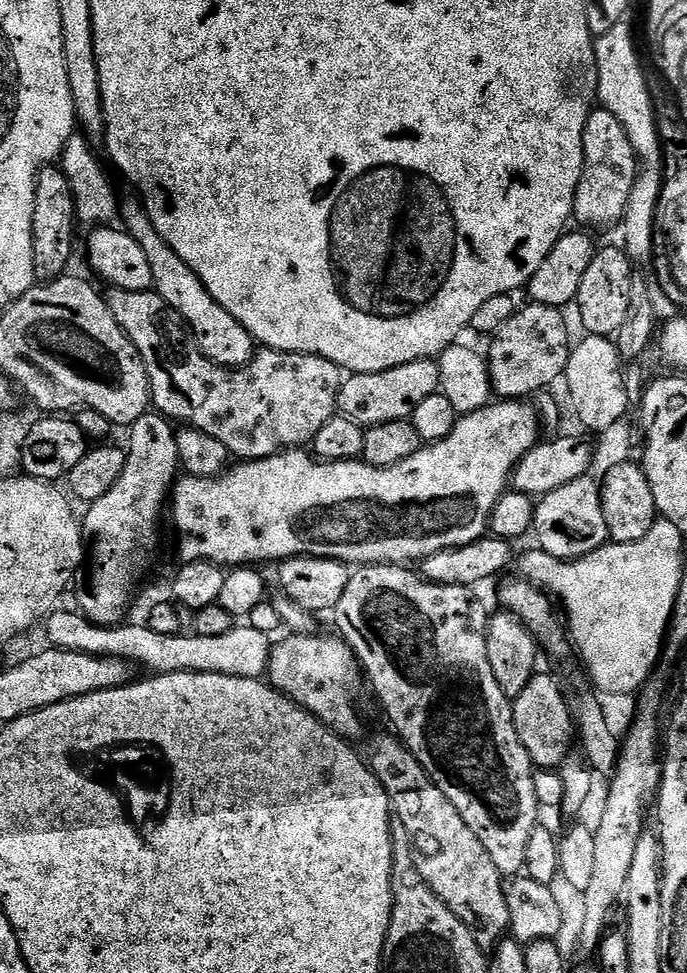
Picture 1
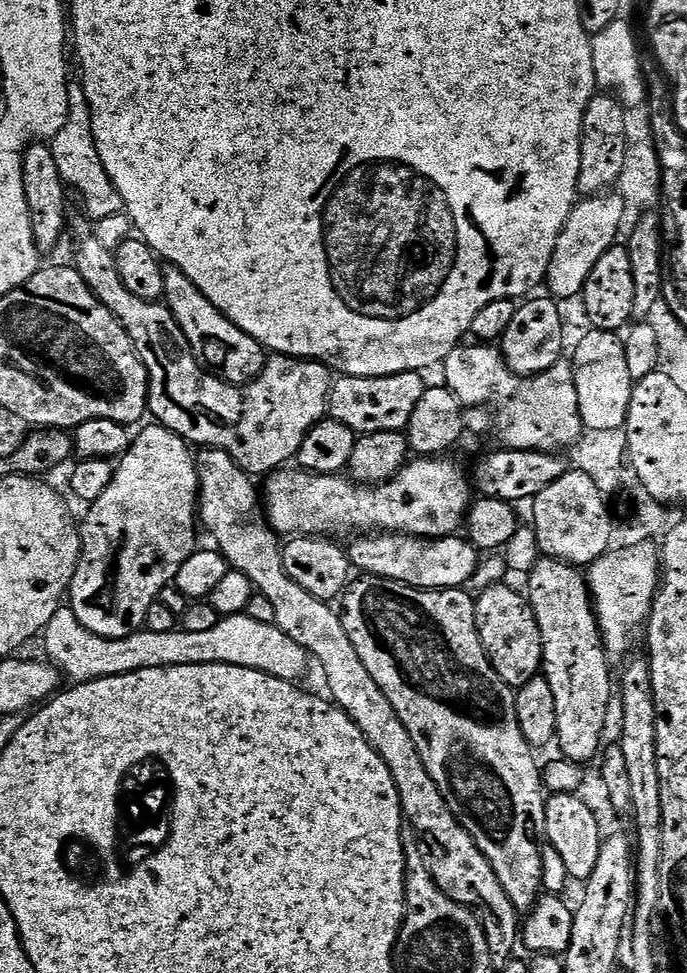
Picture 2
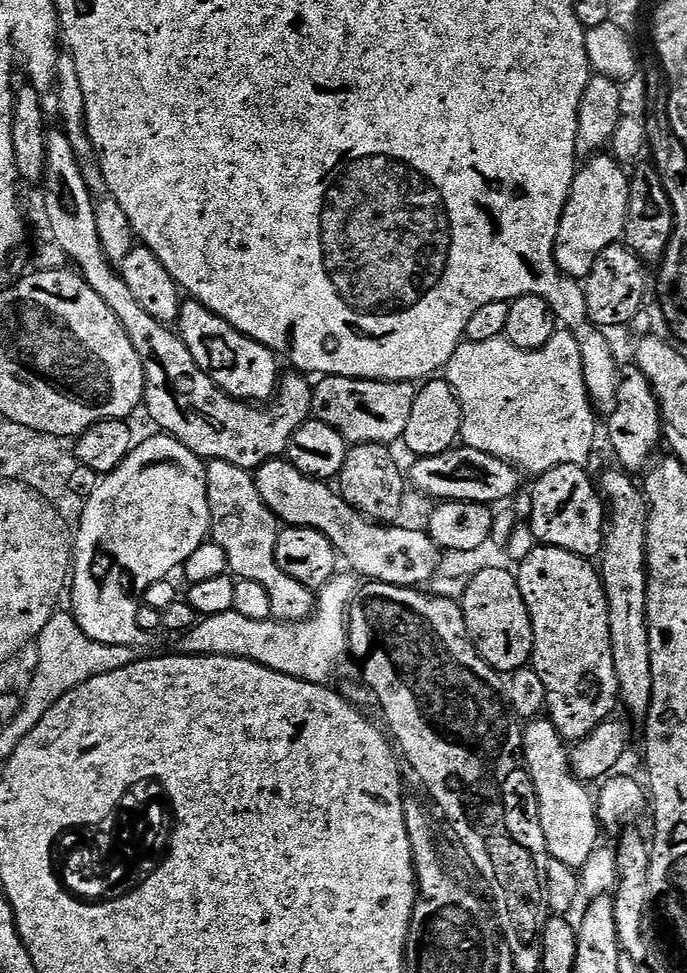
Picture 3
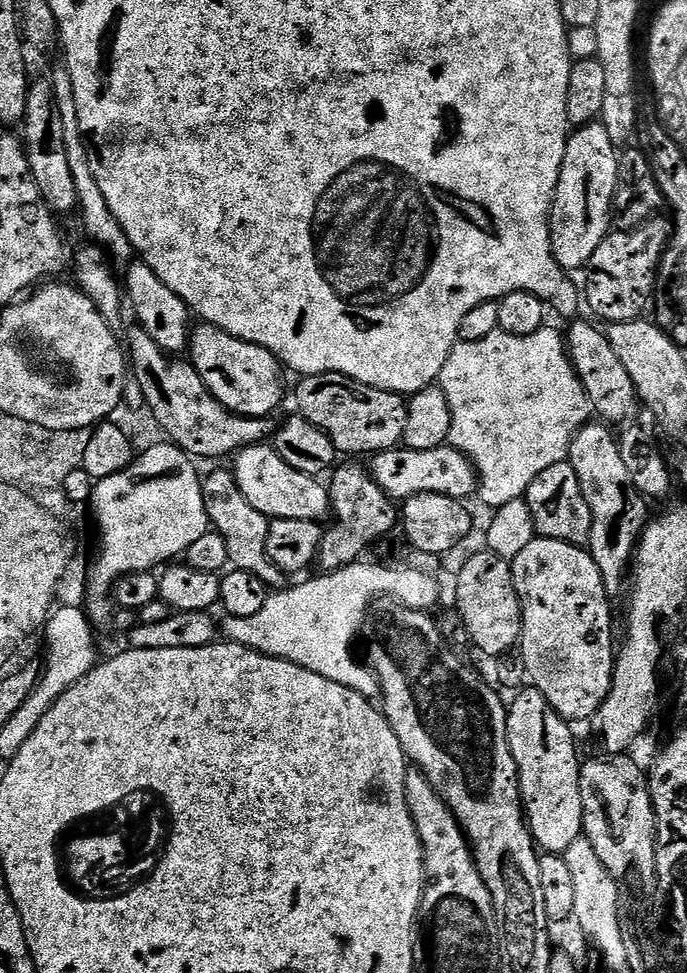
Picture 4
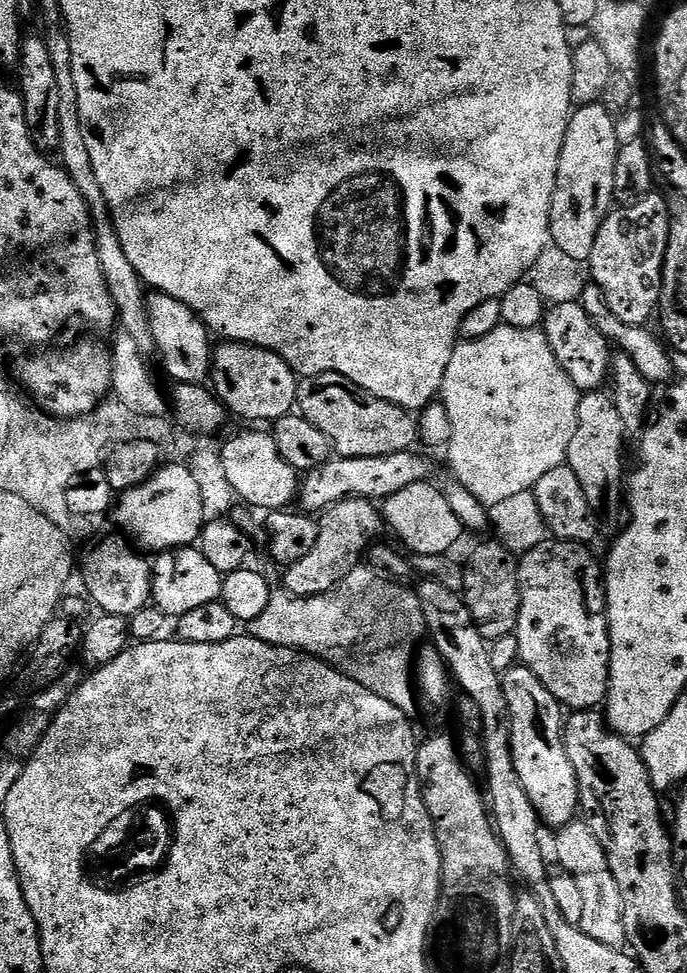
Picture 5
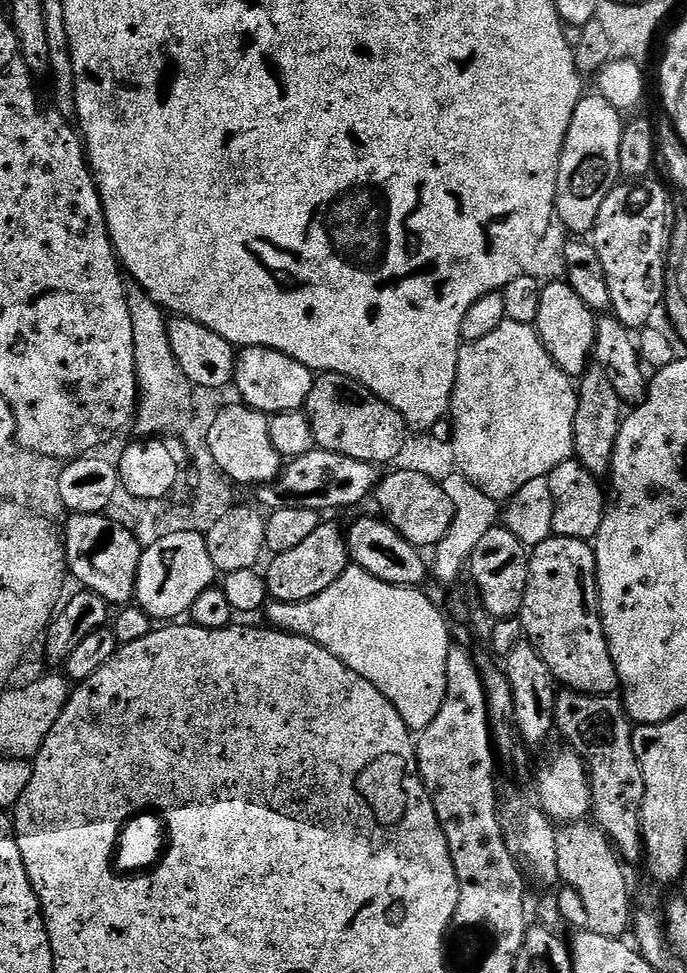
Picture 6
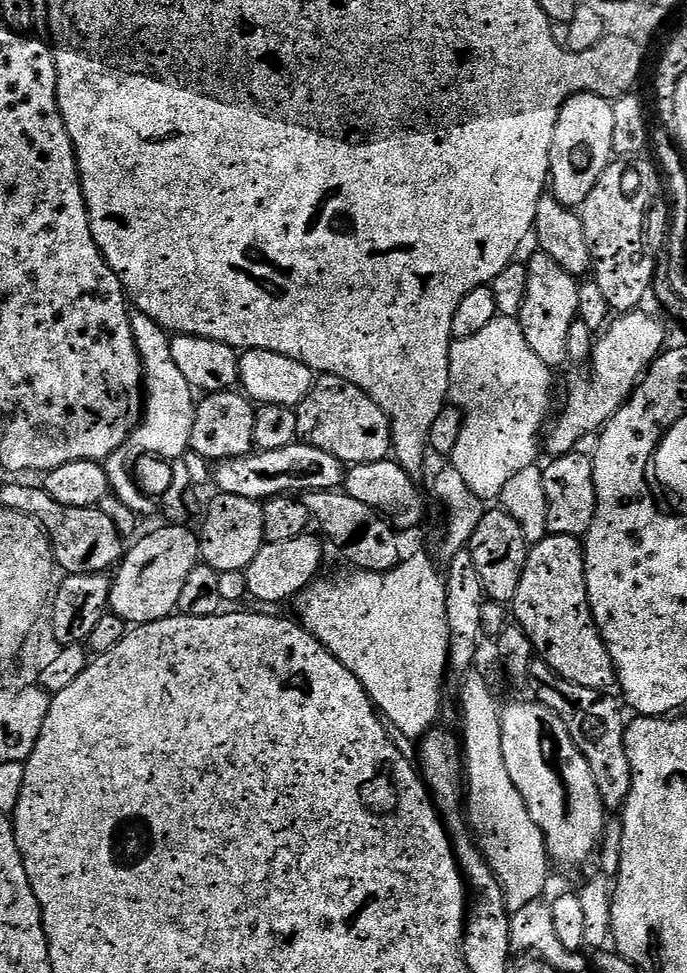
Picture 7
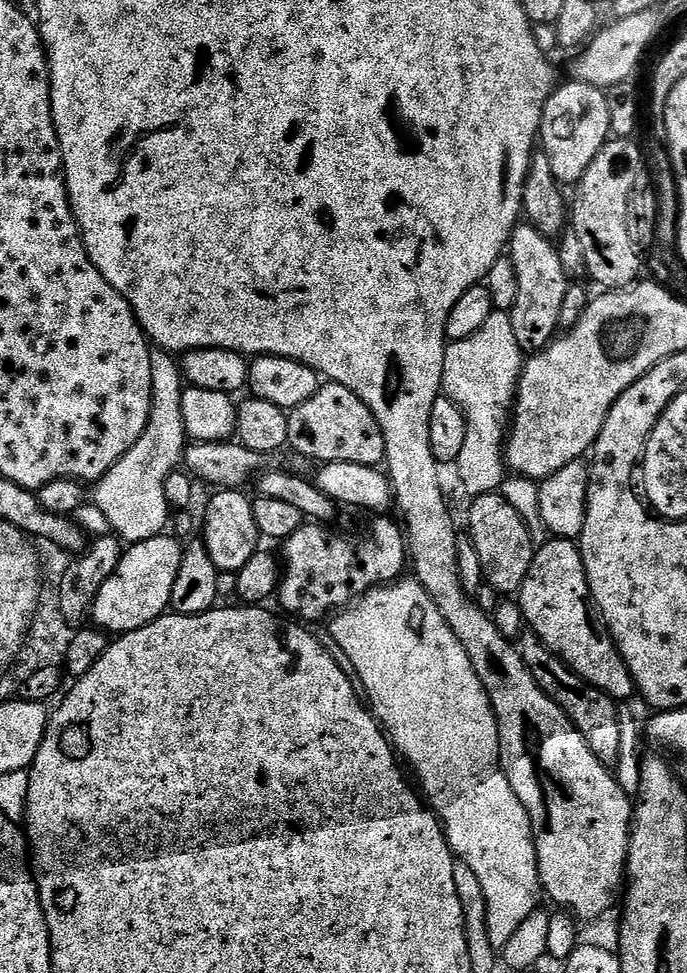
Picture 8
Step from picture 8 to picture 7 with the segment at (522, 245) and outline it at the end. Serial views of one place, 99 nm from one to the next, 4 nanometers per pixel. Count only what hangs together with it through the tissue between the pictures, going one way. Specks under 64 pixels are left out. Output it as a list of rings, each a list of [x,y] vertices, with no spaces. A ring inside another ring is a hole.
[[[541,250],[527,263],[524,299],[518,319],[530,348],[551,368],[558,368],[568,356],[568,331],[579,317],[579,281]]]

